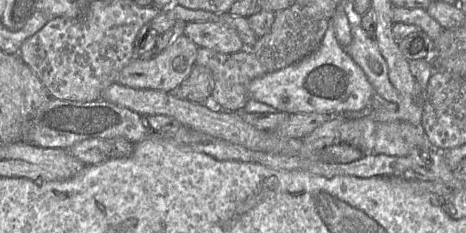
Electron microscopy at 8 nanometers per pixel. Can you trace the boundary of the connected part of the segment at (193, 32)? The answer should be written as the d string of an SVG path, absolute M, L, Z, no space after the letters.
M202 21L184 23L181 34L190 38L198 47L225 54L237 53L245 49L237 32L220 23Z

